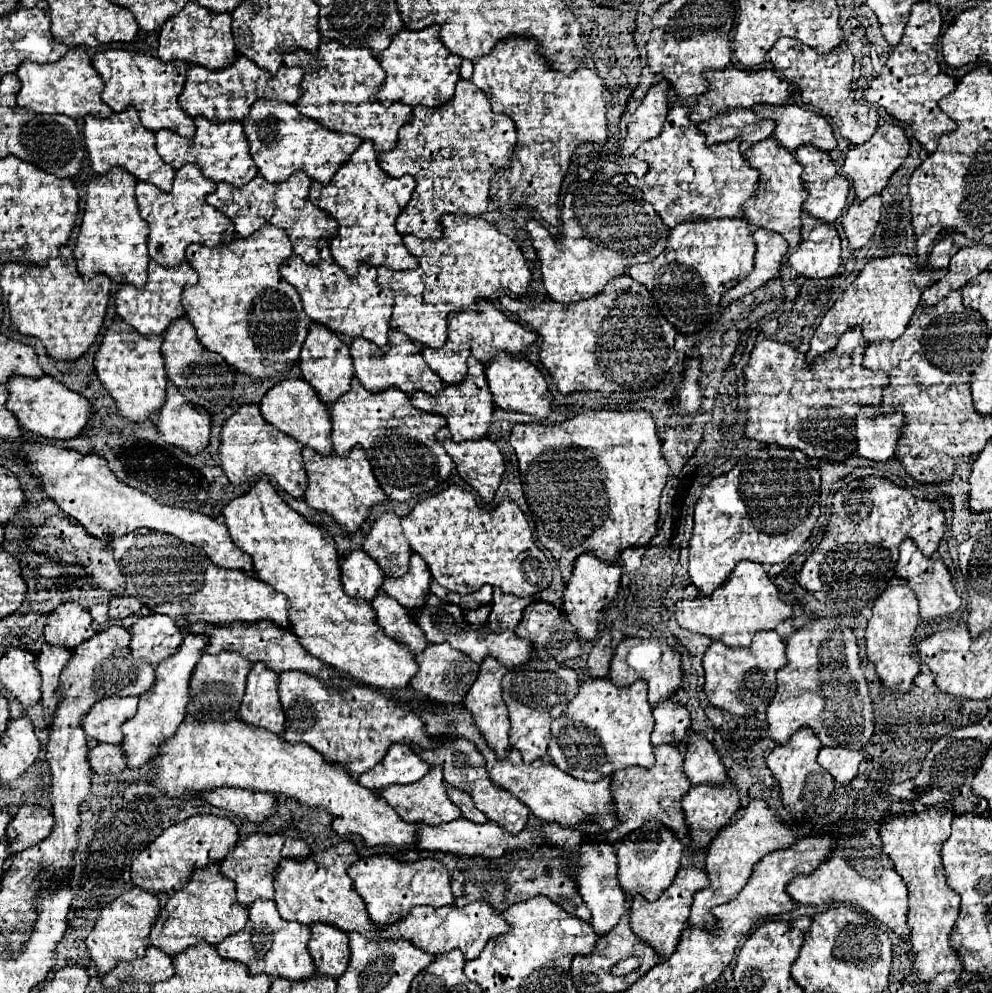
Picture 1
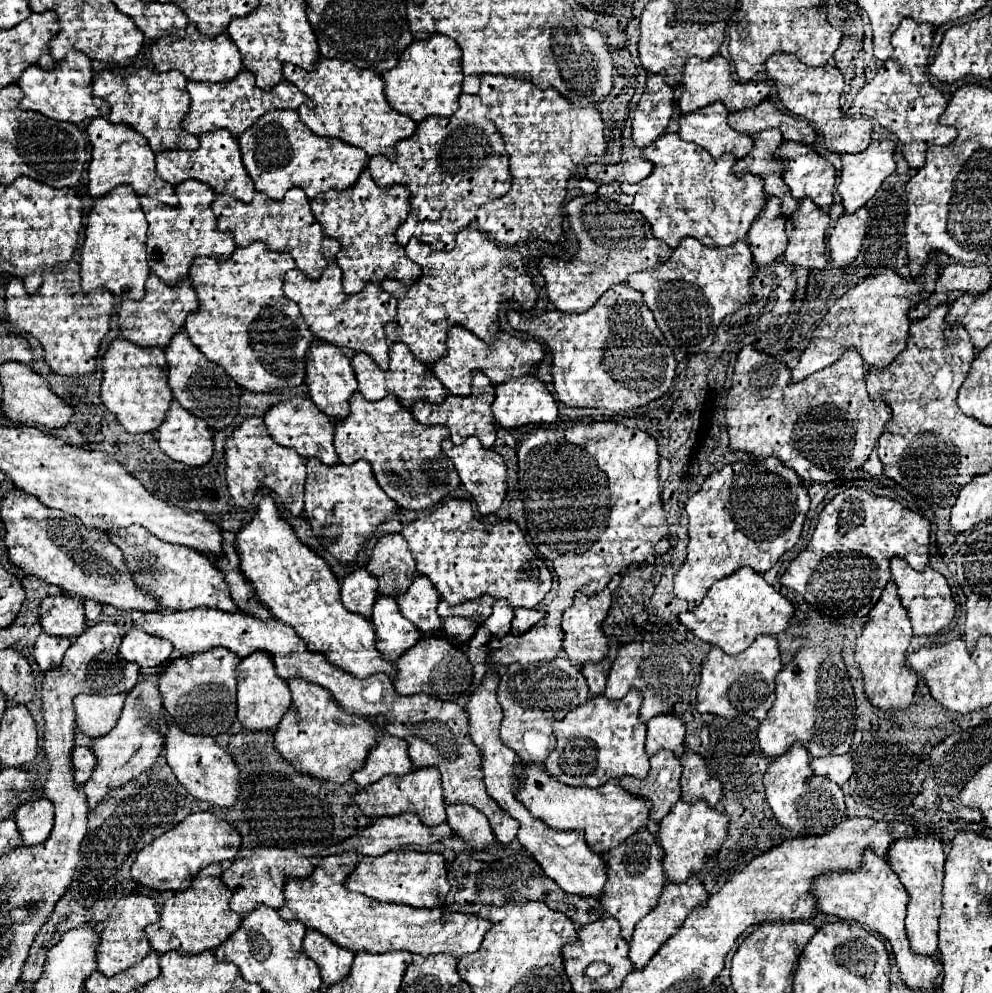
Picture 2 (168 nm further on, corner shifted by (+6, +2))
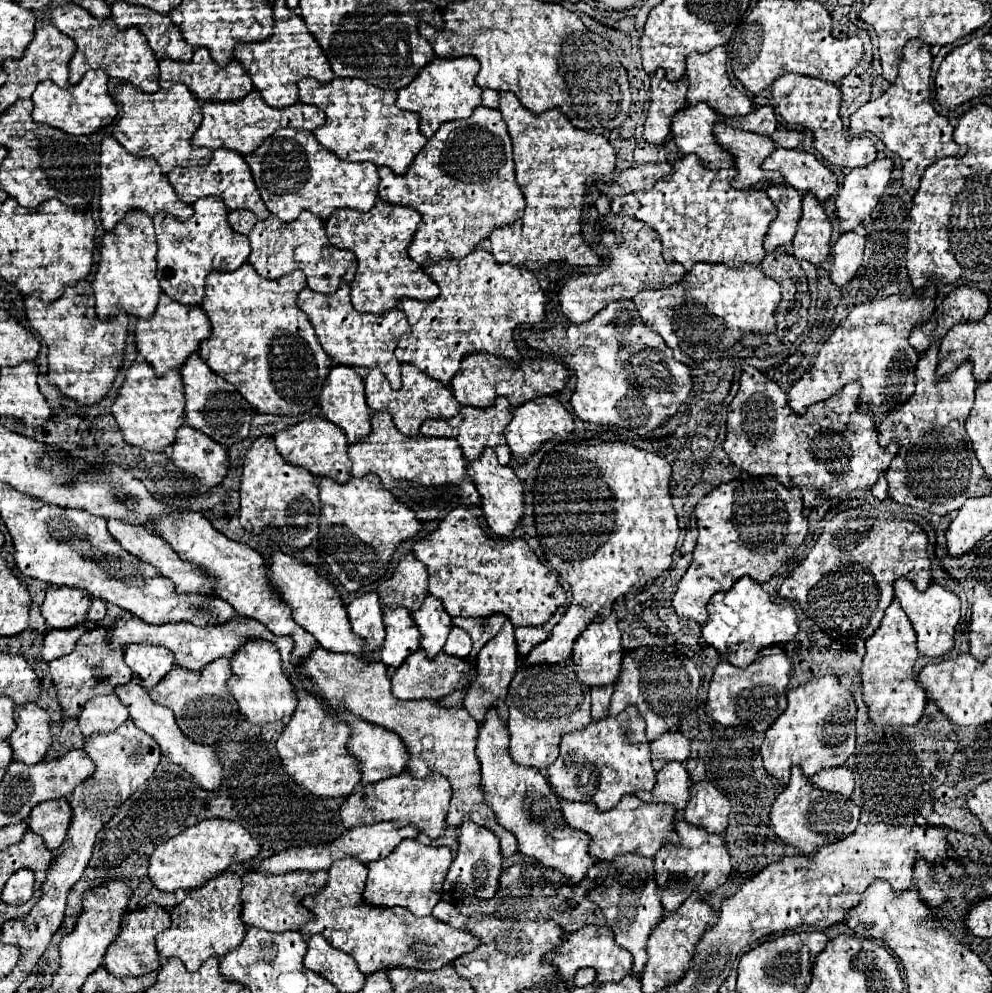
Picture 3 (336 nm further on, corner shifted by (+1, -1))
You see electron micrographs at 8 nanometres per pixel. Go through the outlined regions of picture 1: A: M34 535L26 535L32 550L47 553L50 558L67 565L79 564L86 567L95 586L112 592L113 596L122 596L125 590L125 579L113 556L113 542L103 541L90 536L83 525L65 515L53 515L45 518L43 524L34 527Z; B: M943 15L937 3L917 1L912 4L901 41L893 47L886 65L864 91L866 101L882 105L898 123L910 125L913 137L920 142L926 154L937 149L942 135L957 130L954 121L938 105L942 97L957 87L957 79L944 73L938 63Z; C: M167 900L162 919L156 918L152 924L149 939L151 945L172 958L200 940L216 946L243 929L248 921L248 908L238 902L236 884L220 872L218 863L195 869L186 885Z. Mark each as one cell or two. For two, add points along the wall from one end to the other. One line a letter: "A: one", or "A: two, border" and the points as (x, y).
A: one
B: one
C: one

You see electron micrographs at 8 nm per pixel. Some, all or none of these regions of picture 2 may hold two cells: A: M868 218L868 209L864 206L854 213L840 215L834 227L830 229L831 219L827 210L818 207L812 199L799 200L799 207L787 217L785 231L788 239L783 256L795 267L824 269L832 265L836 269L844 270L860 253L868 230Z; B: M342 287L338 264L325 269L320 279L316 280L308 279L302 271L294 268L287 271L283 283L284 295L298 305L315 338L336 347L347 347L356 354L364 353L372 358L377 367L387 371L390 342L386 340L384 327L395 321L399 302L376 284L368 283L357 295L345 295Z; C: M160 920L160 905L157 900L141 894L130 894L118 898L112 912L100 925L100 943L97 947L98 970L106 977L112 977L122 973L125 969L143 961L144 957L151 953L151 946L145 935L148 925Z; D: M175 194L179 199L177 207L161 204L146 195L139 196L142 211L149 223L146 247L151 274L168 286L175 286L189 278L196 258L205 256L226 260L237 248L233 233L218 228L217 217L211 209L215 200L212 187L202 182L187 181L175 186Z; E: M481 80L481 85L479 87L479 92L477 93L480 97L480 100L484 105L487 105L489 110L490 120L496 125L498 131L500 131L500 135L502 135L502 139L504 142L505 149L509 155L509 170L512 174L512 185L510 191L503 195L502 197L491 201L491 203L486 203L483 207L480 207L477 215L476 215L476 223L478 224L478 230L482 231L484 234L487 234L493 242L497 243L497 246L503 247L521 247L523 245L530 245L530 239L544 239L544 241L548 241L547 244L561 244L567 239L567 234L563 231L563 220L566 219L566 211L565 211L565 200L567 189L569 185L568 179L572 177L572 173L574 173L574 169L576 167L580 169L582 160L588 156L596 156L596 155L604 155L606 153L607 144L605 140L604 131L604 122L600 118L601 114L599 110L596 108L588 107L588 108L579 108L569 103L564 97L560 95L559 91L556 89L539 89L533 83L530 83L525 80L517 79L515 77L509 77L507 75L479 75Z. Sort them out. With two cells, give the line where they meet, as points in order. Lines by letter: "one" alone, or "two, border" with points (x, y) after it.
A: two, border (830, 229), (826, 234), (826, 249), (830, 264)
B: one
C: one
D: one
E: one

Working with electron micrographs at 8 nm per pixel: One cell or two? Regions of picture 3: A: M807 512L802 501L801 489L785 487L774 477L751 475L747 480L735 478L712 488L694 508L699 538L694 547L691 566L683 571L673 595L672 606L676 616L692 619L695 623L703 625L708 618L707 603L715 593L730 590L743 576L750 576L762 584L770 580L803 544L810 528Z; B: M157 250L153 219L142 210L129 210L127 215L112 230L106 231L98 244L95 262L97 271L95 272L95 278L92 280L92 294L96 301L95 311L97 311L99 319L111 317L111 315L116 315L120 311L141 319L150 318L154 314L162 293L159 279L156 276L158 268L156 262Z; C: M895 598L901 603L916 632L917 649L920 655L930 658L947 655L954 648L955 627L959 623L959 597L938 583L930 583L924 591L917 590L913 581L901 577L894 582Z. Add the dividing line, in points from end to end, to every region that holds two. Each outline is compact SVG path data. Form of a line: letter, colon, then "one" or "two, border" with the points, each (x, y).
A: one
B: one
C: one

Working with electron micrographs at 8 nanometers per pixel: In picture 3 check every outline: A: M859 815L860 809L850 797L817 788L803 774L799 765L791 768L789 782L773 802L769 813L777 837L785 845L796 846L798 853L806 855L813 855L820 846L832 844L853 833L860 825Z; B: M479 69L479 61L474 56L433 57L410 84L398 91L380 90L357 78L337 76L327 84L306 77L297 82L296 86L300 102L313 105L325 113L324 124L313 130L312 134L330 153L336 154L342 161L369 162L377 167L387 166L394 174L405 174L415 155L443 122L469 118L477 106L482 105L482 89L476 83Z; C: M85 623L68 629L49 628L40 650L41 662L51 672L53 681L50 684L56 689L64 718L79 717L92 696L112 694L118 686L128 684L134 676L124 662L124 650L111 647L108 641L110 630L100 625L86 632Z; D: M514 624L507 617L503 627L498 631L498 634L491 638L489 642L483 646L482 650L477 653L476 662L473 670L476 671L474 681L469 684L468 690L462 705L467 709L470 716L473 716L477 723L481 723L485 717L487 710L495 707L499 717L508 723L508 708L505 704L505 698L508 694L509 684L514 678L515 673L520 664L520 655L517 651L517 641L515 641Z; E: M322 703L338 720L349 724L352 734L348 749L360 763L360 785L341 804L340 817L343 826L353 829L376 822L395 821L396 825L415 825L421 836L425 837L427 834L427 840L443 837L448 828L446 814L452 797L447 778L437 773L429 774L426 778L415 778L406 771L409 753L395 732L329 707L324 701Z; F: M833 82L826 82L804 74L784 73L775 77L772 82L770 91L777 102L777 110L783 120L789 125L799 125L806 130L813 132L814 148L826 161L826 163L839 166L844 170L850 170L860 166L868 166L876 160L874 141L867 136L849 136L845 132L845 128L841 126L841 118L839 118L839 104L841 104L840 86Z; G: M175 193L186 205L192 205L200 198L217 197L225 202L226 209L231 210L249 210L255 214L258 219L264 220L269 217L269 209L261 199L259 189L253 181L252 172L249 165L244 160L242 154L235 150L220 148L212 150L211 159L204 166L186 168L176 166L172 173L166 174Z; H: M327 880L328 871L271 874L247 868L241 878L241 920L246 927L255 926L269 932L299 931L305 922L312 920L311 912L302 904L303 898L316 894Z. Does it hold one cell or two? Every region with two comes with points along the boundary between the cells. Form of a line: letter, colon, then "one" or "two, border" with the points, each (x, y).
A: one
B: two, border (396, 91), (394, 103), (399, 108), (410, 110), (418, 115), (418, 129), (427, 139)
C: two, border (85, 631), (78, 638), (71, 651), (61, 657), (51, 659), (45, 664)
D: one
E: two, border (405, 771), (401, 771), (396, 775), (390, 775), (375, 783), (360, 785)
F: one
G: one
H: one

